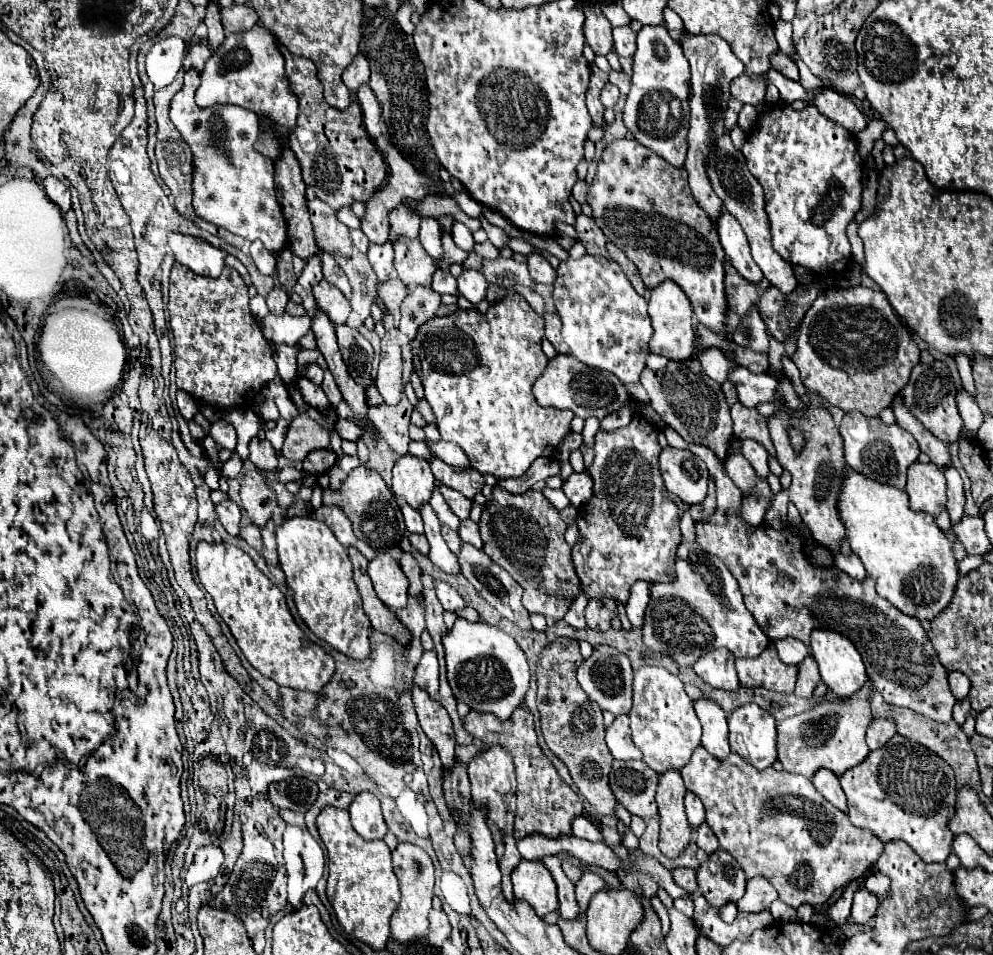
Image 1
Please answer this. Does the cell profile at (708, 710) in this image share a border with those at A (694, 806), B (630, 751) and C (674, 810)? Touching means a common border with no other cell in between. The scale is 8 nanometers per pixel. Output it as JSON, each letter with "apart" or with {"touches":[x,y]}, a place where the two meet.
{"A":"apart","B":"apart","C":"apart"}

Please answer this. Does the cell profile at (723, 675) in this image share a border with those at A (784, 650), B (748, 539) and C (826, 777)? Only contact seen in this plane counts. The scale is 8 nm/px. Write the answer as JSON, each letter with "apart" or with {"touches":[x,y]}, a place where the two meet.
{"A":"apart","B":"apart","C":"apart"}

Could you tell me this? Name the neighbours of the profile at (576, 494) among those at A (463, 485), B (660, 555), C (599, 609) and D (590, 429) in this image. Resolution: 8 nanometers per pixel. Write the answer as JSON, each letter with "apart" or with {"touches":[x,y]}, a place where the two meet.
{"A":"apart","B":{"touches":[592,489]},"C":"apart","D":"apart"}

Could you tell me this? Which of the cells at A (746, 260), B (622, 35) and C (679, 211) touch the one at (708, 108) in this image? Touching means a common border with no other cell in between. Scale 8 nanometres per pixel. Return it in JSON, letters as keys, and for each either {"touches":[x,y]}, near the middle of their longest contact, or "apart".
{"A":{"touches":[719,217]},"B":"apart","C":{"touches":[696,200]}}

